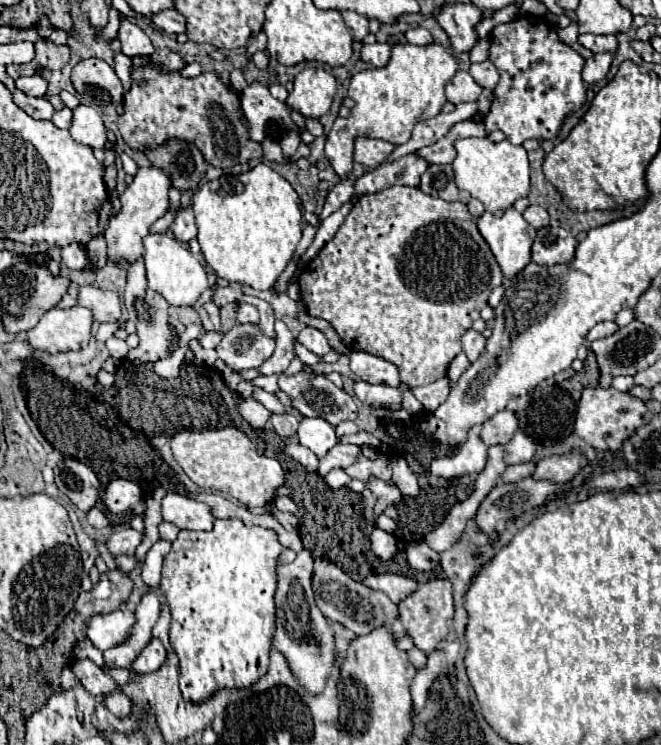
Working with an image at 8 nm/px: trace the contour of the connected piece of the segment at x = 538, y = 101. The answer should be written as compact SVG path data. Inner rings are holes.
M519 15L509 23L497 25L491 31L489 41L489 59L501 73L501 79L493 89L495 99L491 111L481 123L469 127L469 121L459 121L437 143L421 147L417 155L425 159L429 165L451 163L455 159L455 139L485 137L495 129L501 129L513 145L521 145L525 139L553 139L565 115L573 109L579 109L585 103L587 87L581 79L585 59L557 37L557 29L549 19Z

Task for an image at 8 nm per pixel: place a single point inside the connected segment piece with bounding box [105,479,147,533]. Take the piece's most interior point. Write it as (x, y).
(121, 495)

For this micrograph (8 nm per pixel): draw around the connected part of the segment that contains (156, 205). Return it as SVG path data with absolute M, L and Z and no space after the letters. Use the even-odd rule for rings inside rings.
M155 165L139 167L133 183L119 195L121 213L113 217L105 229L107 255L115 261L133 261L143 255L143 237L149 233L151 223L155 223L169 209L169 189L171 179L163 169L155 169Z

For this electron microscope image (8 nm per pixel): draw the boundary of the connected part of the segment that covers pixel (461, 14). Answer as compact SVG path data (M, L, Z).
M449 3L437 13L439 25L447 31L453 51L471 51L477 43L477 25L481 21L481 11L473 3Z

